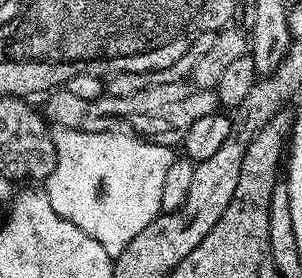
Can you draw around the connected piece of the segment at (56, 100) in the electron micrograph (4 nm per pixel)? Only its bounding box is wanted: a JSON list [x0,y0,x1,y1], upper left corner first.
[47,83,218,147]

